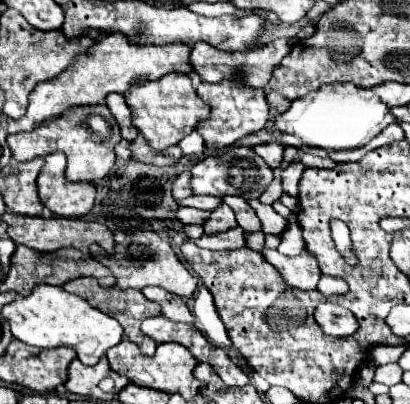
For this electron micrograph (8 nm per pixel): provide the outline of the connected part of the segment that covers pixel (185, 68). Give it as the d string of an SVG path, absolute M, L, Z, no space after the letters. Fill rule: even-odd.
M112 32L98 40L88 54L78 56L66 72L56 76L54 80L46 84L38 84L34 92L30 94L30 106L26 116L22 118L22 130L36 128L40 122L60 116L66 108L74 106L96 106L104 104L106 96L110 92L124 94L126 88L130 86L132 80L136 78L160 78L168 72L182 72L190 74L192 64L190 64L190 44L174 42L174 44L162 44L162 46L148 46L148 44L136 44L122 32ZM114 54L114 56L112 56Z

